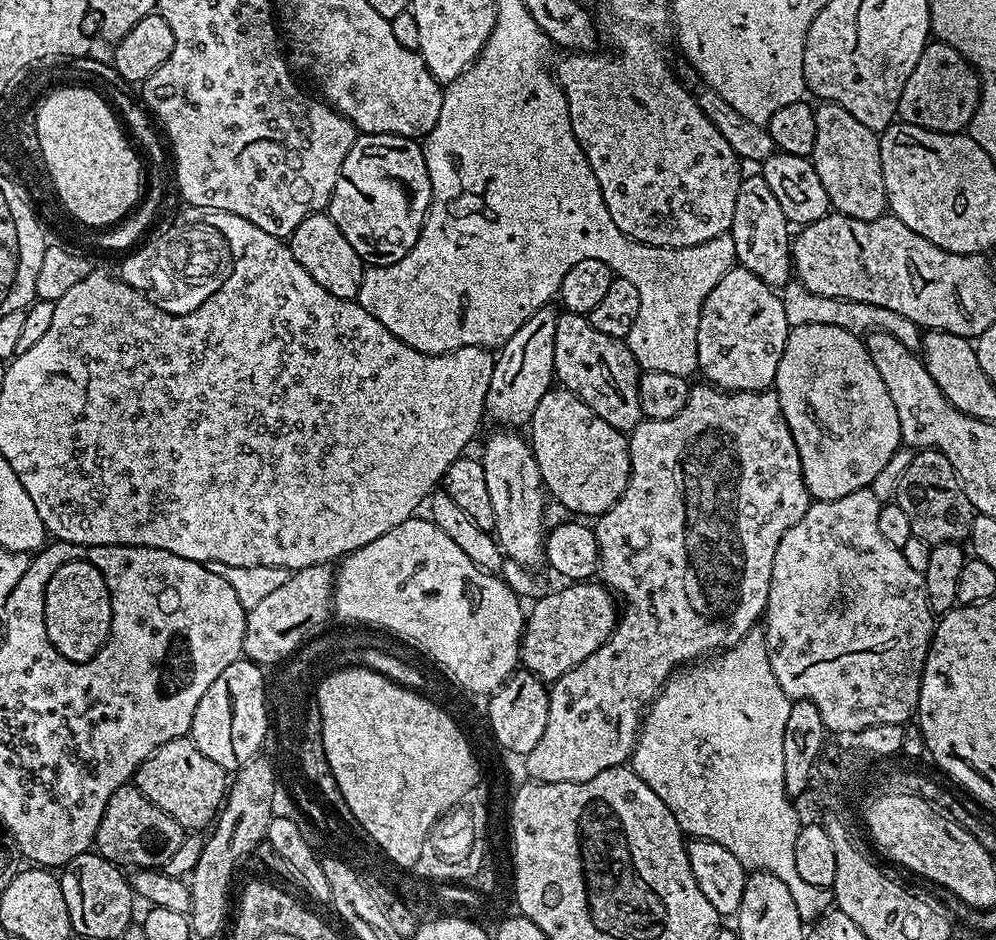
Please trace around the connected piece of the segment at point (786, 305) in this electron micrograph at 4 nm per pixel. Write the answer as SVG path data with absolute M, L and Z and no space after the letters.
M790 282L782 290L781 300L789 327L797 328L802 325L838 326L847 332L857 334L867 333L869 330L885 332L898 338L907 348L915 349L922 340L922 330L910 318L902 318L902 314L894 314L894 310L886 310L882 306L870 306L866 302L853 300L835 300L819 296L806 290L799 282Z

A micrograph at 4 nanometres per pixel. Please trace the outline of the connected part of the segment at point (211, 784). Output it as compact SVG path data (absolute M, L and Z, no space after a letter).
M179 736L154 750L142 762L134 783L158 810L166 810L186 830L207 829L216 820L228 794L230 776L218 762L210 762L188 736Z

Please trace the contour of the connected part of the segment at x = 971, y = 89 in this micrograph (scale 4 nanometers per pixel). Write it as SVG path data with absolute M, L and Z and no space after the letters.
M929 42L914 66L914 74L906 78L902 98L898 102L897 117L905 124L913 124L931 132L960 134L974 118L980 101L980 77L958 50L948 44Z

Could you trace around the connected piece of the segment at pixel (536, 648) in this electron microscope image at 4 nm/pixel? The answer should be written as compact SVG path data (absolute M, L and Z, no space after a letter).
M568 582L563 586L565 588L560 588L557 592L545 591L533 603L537 604L532 609L527 609L524 633L520 639L520 664L545 682L555 682L559 676L574 670L574 666L590 658L590 654L594 654L594 650L598 650L598 646L602 646L610 638L618 619L617 597L603 583Z

